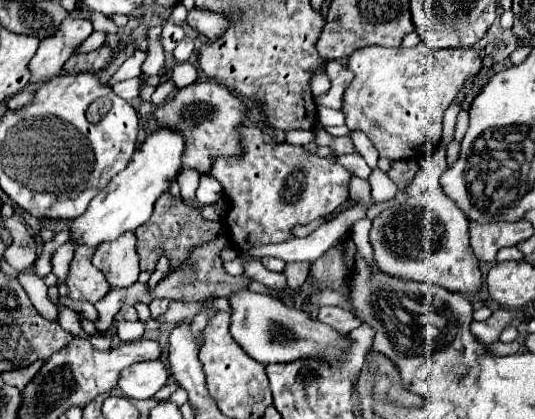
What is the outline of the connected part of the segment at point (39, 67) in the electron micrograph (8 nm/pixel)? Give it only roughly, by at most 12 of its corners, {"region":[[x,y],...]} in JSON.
{"region":[[69,19],[39,43],[29,61],[31,85],[59,75],[63,61],[93,31]]}

